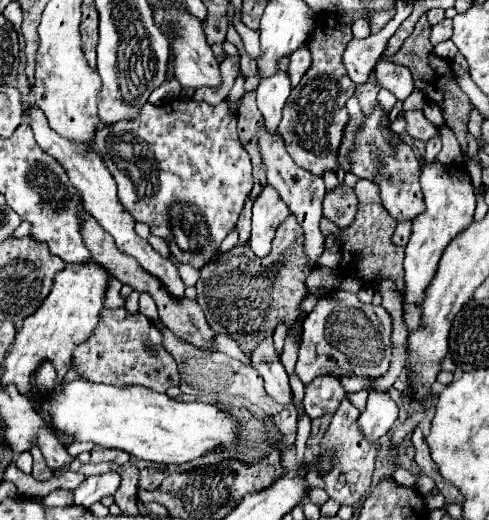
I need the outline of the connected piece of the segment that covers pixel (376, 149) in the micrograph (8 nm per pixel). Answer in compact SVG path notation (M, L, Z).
M378 107L372 111L372 115L366 117L358 135L358 147L352 151L352 173L360 179L370 179L380 185L382 205L388 209L388 213L396 221L412 221L412 217L418 217L420 213L424 213L424 195L420 193L422 165L414 157L412 147L404 145L398 135L394 135L398 143L396 151L388 147L388 141L384 141L386 135L378 127L380 117L382 117L382 111Z

